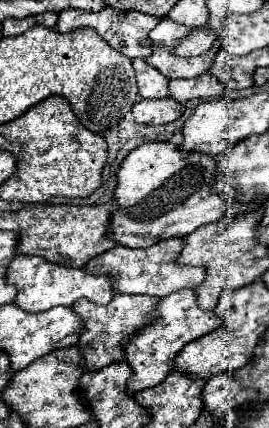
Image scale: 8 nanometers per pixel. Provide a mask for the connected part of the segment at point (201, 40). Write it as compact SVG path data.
M199 31L199 33L191 33L187 39L183 39L183 43L179 43L177 47L177 55L181 57L193 57L193 55L203 55L211 45L213 45L215 35L211 31Z

